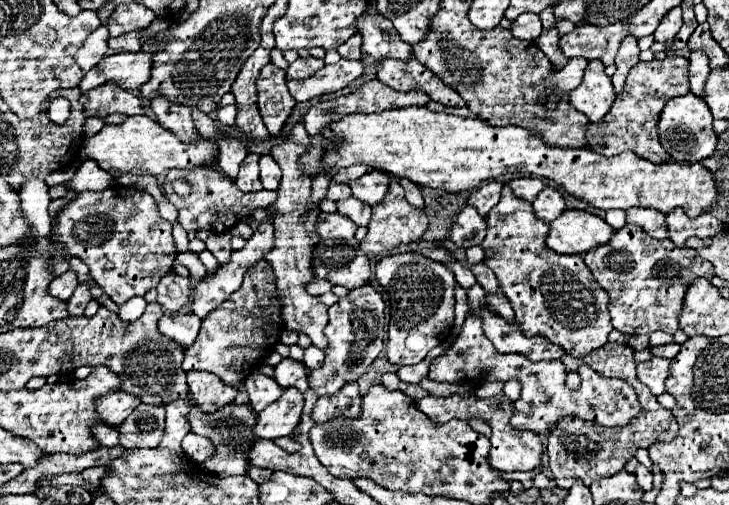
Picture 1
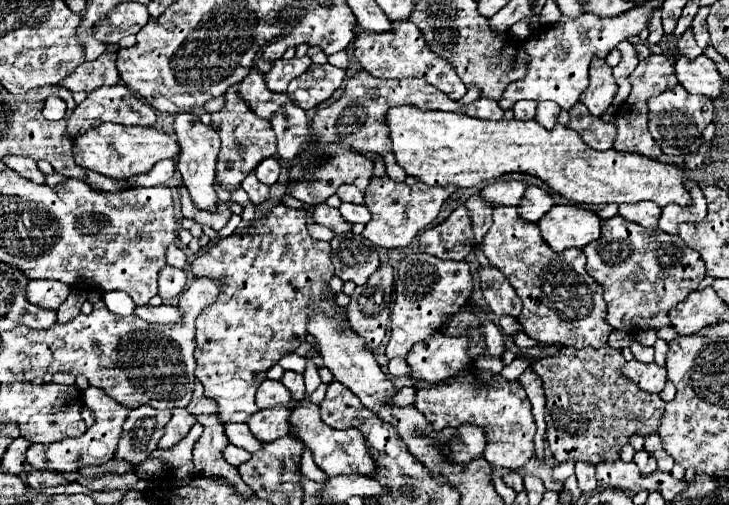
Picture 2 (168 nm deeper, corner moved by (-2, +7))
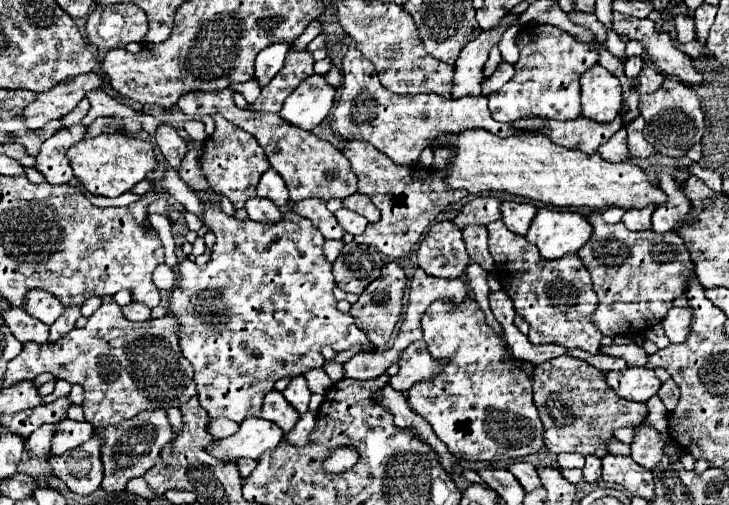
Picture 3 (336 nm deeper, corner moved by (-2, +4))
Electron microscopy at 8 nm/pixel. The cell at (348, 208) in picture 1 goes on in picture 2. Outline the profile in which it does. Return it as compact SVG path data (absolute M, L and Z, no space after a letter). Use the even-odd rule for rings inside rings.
M342 204L340 206L340 214L342 214L342 218L346 220L346 222L350 222L350 224L356 224L356 222L360 222L360 224L368 224L370 222L370 212L364 208L364 206L358 206L358 204Z

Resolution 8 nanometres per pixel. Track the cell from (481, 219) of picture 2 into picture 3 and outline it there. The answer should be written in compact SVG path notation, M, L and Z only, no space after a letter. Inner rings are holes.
M470 225L462 231L468 255L486 271L494 271L494 259L488 251L488 229L484 225Z

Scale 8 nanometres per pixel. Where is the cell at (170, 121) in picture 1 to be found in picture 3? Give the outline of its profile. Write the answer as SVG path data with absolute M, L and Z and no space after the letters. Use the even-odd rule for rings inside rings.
M188 139L188 153L186 157L182 159L180 163L180 169L178 169L178 175L180 179L192 189L196 191L198 195L206 195L208 201L202 201L204 205L204 213L198 215L198 219L202 219L204 225L210 225L210 229L214 231L216 235L216 243L212 247L212 255L210 255L210 261L202 267L194 265L192 263L192 271L186 271L180 275L180 281L178 281L178 287L172 291L170 295L170 313L178 313L180 319L182 319L182 327L180 327L180 347L182 347L182 355L192 363L194 367L194 381L196 381L196 389L198 389L198 399L200 399L200 405L208 411L210 417L226 417L226 419L232 419L236 423L242 423L242 419L254 415L258 417L260 415L260 407L262 407L262 395L266 395L266 391L272 391L274 389L274 383L280 379L280 377L296 377L296 375L302 375L304 371L308 369L314 369L314 367L322 367L324 365L324 357L320 355L320 347L324 345L330 345L332 349L350 349L352 345L360 345L364 351L372 351L372 343L368 341L368 337L356 327L354 319L350 313L342 313L336 309L336 297L332 293L336 281L334 281L334 275L332 275L332 265L330 261L326 259L326 255L322 253L322 243L324 243L324 237L322 233L312 225L310 219L304 219L300 217L298 213L284 213L282 219L278 223L256 223L252 219L236 219L236 217L228 217L220 205L218 205L218 193L212 189L210 181L206 179L204 171L202 171L202 155L204 155L204 141L196 141L196 139Z

